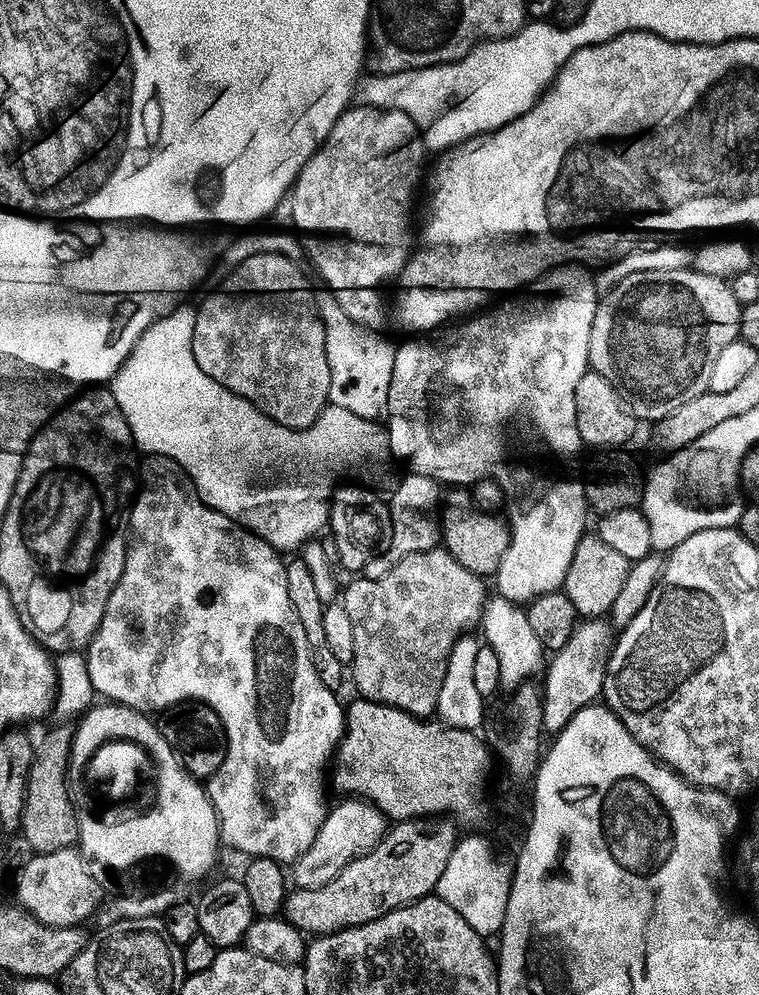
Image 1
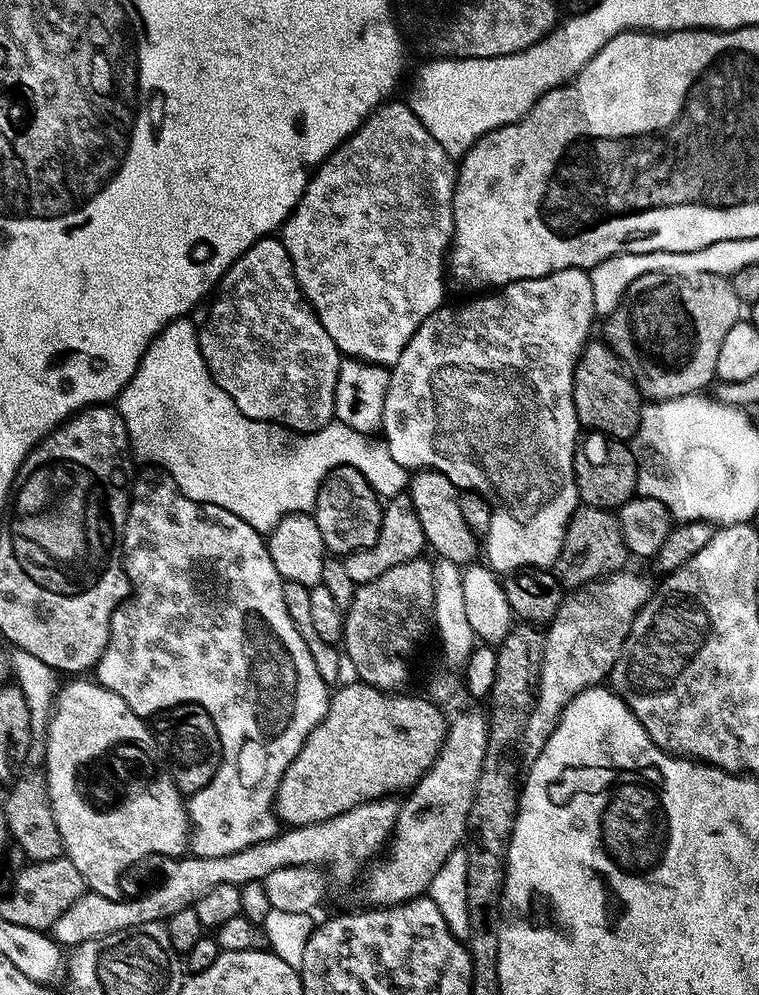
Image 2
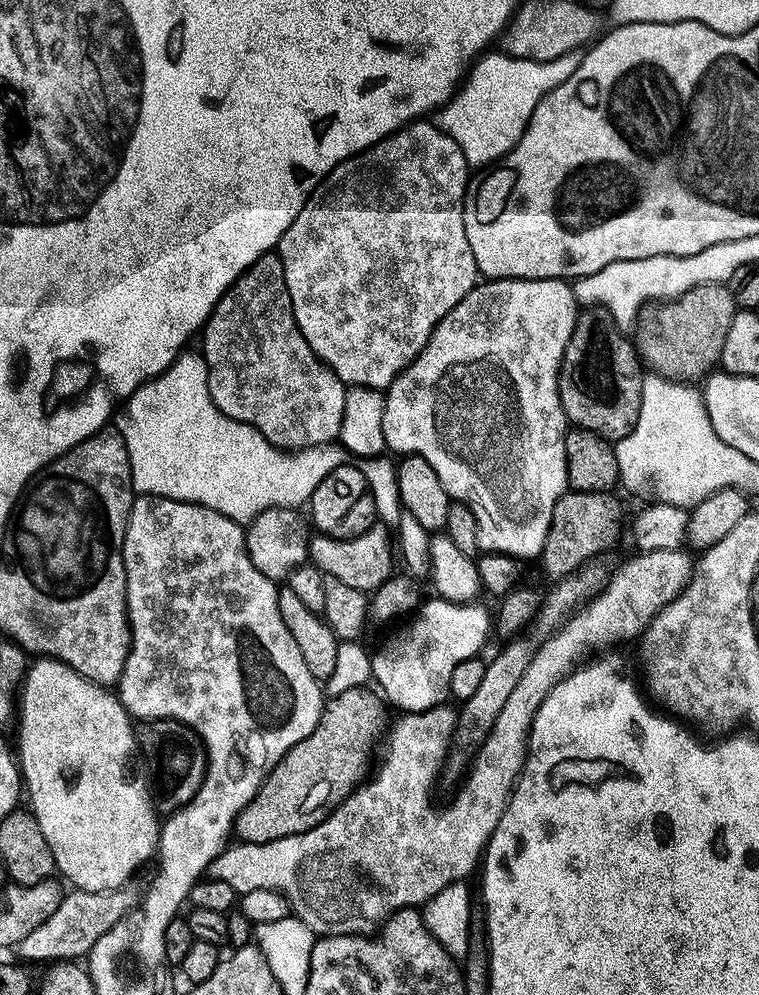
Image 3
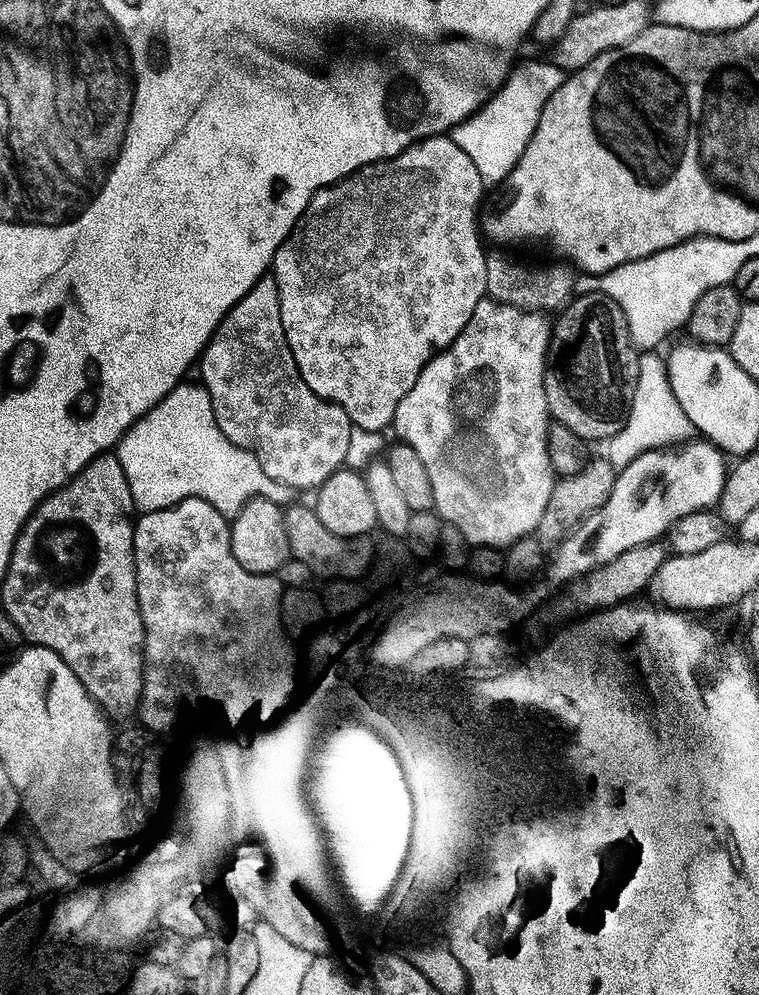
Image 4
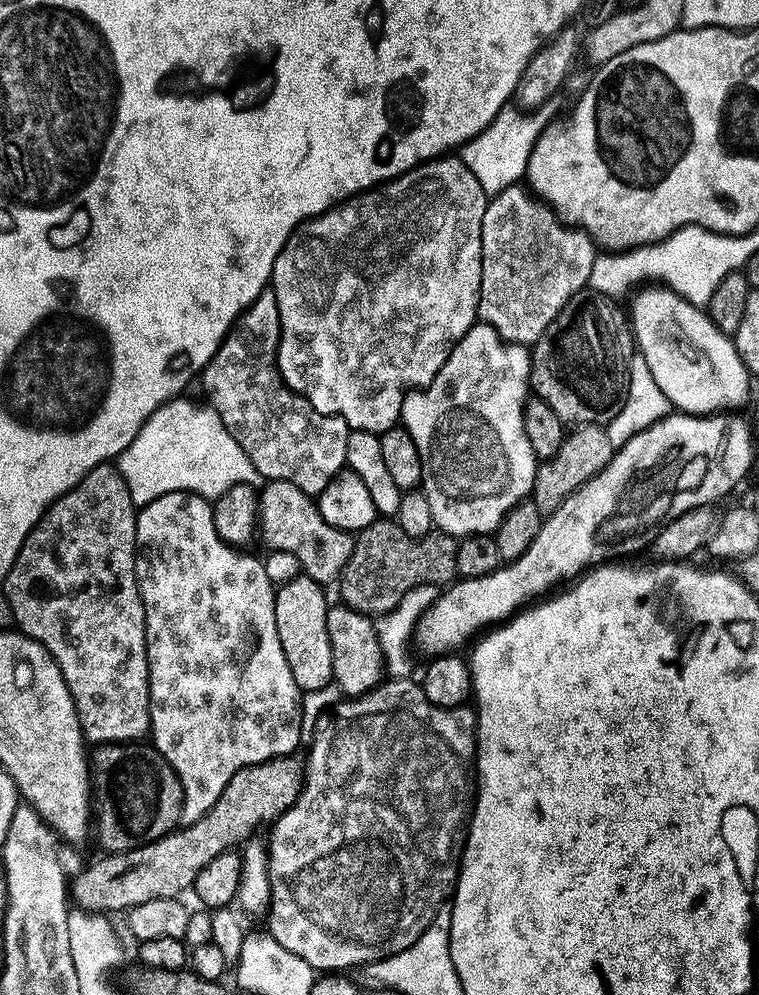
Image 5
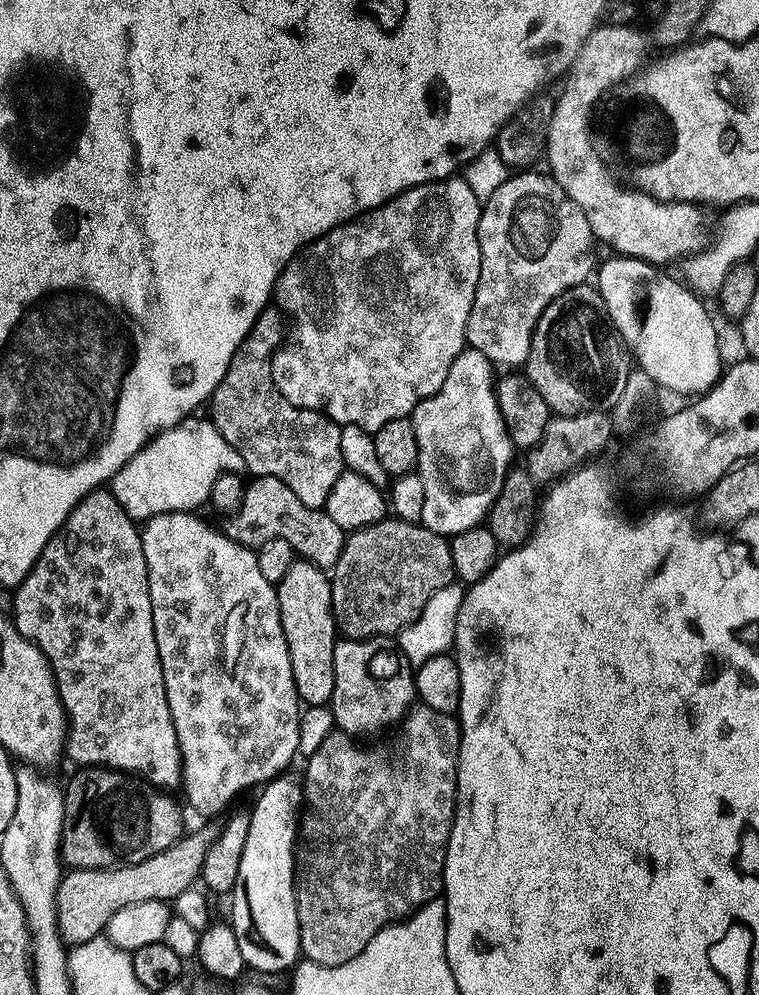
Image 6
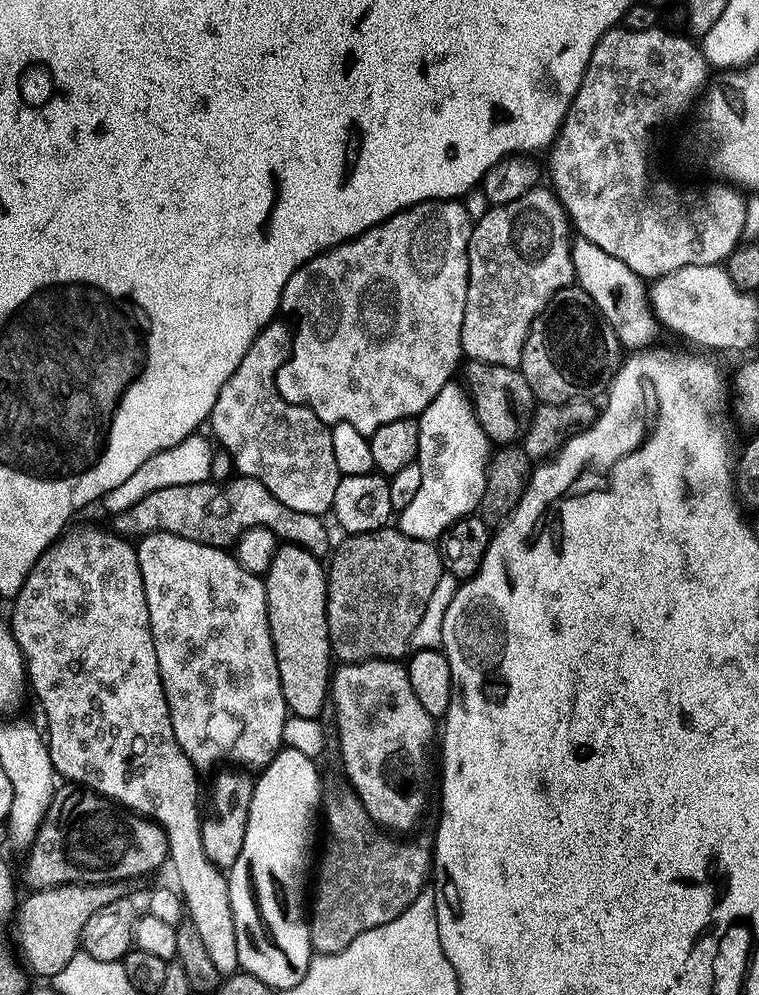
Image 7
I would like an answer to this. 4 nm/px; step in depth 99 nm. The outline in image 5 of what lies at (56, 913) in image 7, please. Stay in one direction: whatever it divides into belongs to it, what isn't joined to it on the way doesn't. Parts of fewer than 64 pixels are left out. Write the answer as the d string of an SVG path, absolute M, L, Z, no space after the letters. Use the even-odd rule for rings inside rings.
M299 755L278 756L265 764L252 764L238 770L226 790L202 814L191 822L177 827L168 835L138 848L116 850L113 856L104 856L88 864L70 884L70 896L77 909L99 914L127 913L140 903L151 899L179 897L195 885L198 874L206 862L214 862L218 854L231 852L257 835L256 828L271 825L290 808L304 785L306 767Z

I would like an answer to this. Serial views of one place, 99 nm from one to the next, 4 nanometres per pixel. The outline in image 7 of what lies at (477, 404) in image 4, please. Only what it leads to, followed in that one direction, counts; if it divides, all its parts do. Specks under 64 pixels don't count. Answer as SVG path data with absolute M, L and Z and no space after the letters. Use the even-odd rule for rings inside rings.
M456 382L442 386L440 393L426 406L426 410L420 413L418 423L420 426L418 463L422 470L422 487L414 497L414 502L410 502L410 506L399 509L398 527L410 538L436 542L454 522L458 522L463 516L473 515L479 509L480 499L486 490L490 441L476 420L467 391Z

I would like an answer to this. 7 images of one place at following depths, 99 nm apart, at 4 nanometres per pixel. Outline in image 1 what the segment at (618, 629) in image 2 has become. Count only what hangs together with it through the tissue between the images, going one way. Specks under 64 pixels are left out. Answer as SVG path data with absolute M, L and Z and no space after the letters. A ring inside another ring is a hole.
M584 618L570 634L570 642L555 649L553 656L556 657L547 661L548 673L545 674L544 680L542 679L545 733L561 732L570 722L570 718L578 714L578 710L601 699L600 691L606 688L606 665L613 640L614 636L607 619Z

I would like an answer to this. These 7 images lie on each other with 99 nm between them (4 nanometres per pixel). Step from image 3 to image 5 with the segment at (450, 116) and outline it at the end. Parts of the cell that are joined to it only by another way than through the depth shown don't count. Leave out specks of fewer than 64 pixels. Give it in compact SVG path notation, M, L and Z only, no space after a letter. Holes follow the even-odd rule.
M505 106L493 118L490 126L486 126L486 130L482 130L472 140L467 140L459 149L460 160L470 166L470 174L478 178L478 186L482 186L489 197L498 195L507 187L519 185L525 179L536 139L550 123L549 117L536 115L540 114L525 114L516 106Z

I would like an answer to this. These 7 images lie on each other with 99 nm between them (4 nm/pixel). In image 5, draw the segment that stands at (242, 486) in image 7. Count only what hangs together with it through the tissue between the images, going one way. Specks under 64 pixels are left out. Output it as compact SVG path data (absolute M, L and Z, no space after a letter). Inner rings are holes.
M269 480L259 489L258 495L259 539L264 539L269 544L269 549L286 550L294 554L294 558L298 558L303 575L311 580L316 580L321 586L335 585L344 573L346 562L354 550L353 533L330 526L330 522L322 518L319 503L302 490L298 490L294 482Z

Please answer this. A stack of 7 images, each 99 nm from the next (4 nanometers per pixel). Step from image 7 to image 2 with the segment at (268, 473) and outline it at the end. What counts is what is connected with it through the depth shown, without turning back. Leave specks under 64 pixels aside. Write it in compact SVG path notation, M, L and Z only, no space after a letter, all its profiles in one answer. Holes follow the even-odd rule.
M270 235L252 244L250 250L229 266L211 300L208 317L198 328L200 353L214 382L230 394L234 406L238 406L246 418L279 424L289 432L316 432L333 423L335 383L338 382L342 354L338 346L334 346L334 338L322 330L322 324L304 299L283 239Z

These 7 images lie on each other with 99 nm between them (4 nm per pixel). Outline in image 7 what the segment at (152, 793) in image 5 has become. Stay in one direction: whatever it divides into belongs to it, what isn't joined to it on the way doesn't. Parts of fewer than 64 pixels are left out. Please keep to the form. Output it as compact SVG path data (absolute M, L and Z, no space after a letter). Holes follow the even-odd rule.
M58 790L52 796L46 810L46 818L36 831L34 842L27 849L28 861L24 864L24 880L32 890L53 888L63 884L115 884L129 882L135 876L144 876L155 868L165 867L168 860L168 839L166 834L147 816L137 816L126 808L119 807L87 790L72 790L63 796Z

